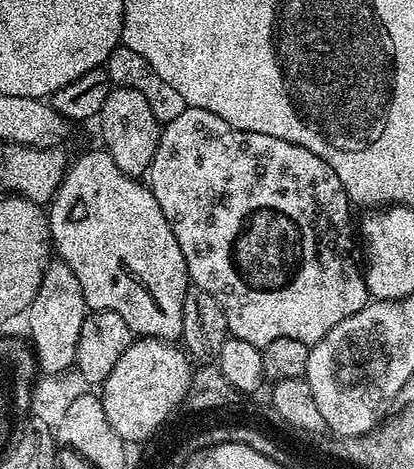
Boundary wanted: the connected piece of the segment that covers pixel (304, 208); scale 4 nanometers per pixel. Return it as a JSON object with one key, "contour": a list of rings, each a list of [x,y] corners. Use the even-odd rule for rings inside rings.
{"contour":[[[188,107],[183,113],[176,115],[176,119],[172,119],[168,124],[161,126],[158,135],[156,155],[150,164],[148,188],[154,193],[156,203],[160,203],[160,211],[164,215],[168,227],[172,227],[172,235],[176,235],[176,243],[180,243],[180,251],[184,255],[184,263],[186,264],[186,270],[190,276],[193,288],[208,291],[216,299],[216,303],[220,303],[220,307],[224,311],[224,319],[228,319],[228,327],[230,328],[229,336],[235,337],[236,339],[244,339],[244,343],[252,343],[259,347],[272,343],[272,339],[300,339],[300,343],[311,346],[316,344],[320,339],[324,339],[324,335],[328,335],[328,331],[332,331],[332,327],[336,327],[336,323],[344,323],[344,319],[356,315],[368,304],[366,279],[363,270],[360,268],[359,262],[357,265],[357,263],[353,261],[356,233],[355,230],[354,233],[350,230],[350,209],[352,210],[352,202],[350,198],[347,197],[344,187],[340,183],[340,179],[336,179],[336,171],[332,171],[332,167],[328,167],[328,163],[324,163],[324,159],[320,159],[320,155],[312,155],[312,151],[308,151],[306,147],[293,145],[284,139],[276,139],[272,135],[237,129],[236,127],[232,127],[232,123],[224,123],[224,119],[220,119],[220,115],[212,115],[212,111],[191,109]]]}

